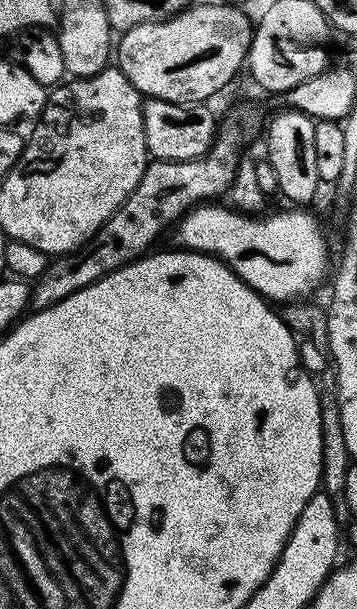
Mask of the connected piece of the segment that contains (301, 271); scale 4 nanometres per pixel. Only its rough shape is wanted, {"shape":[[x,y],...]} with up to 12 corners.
{"shape":[[209,201],[175,224],[265,300],[329,278],[308,209],[244,214]]}

